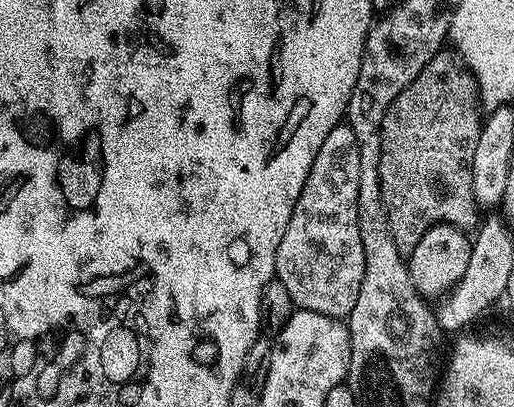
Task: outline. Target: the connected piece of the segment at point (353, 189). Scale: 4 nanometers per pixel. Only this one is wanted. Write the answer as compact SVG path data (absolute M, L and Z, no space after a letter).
M351 126L334 127L310 168L310 176L276 253L275 277L290 292L293 307L347 319L358 304L366 252L360 231L360 148Z

